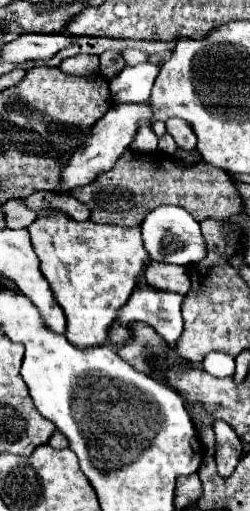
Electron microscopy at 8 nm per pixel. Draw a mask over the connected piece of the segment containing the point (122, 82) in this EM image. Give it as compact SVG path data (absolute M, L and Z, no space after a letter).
M152 63L124 67L122 73L118 73L114 79L110 79L110 91L112 91L114 103L148 102L158 69L160 67L156 67Z

